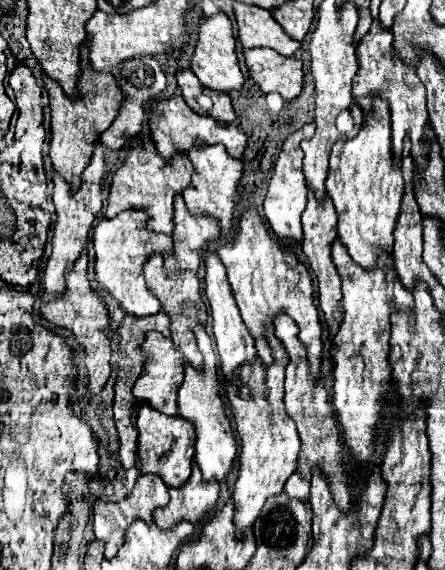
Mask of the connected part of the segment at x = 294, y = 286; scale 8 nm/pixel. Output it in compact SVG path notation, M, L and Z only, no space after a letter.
M255 209L243 213L239 229L235 231L233 239L227 245L219 247L217 255L227 269L229 283L233 287L233 295L241 309L243 323L247 325L249 333L255 339L255 349L263 361L263 367L269 367L273 363L271 347L265 337L267 323L273 323L275 315L287 313L299 327L299 341L305 343L309 373L317 377L319 367L321 367L321 347L323 345L321 345L319 313L313 303L313 285L311 285L307 267L299 263L297 257L291 251L287 251L279 241L273 241L269 237Z

